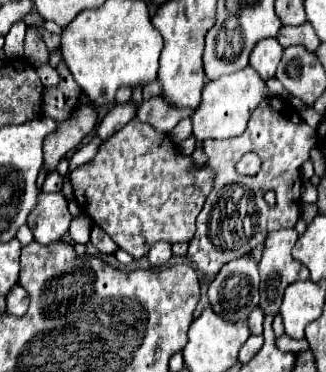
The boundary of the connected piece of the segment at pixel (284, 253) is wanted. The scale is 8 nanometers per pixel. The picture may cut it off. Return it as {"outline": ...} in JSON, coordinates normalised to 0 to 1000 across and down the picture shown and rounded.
{"outline":[[[905,613],[844,618],[813,645],[813,672],[794,699],[801,731],[801,828],[813,844],[856,844],[868,785],[911,753],[942,753],[948,726],[893,688],[917,629]]]}

